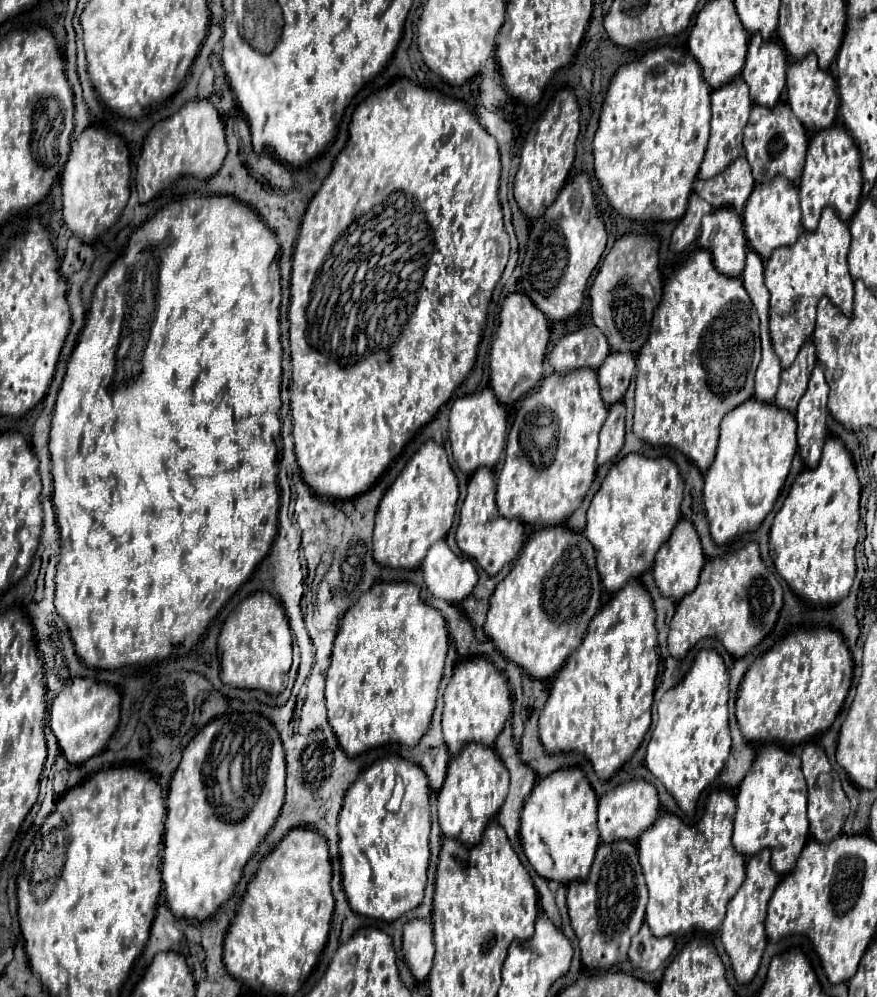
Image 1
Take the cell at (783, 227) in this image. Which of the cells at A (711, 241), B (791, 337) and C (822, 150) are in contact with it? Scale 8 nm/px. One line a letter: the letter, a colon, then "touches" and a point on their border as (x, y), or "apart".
A: touches (744, 233)
B: touches (784, 246)
C: touches (799, 207)

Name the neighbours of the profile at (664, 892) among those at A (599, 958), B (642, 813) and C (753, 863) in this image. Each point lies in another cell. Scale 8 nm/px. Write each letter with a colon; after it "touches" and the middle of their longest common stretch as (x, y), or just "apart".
A: touches (644, 881)
B: touches (648, 828)
C: touches (734, 895)

